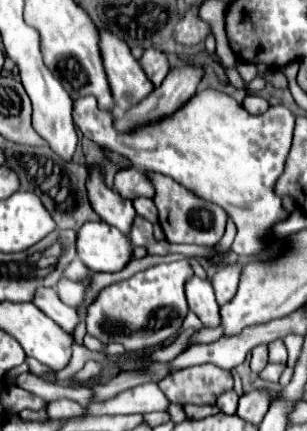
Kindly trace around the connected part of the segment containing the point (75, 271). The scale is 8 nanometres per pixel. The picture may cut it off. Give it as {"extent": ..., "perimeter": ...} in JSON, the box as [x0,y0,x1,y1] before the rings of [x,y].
{"extent":[64,259,90,281],"perimeter":[[[74,259],[74,261],[64,269],[64,277],[72,279],[72,281],[82,281],[82,279],[86,279],[86,275],[90,275],[90,271],[88,271],[88,267],[84,267],[84,265],[80,263],[80,259]]]}

